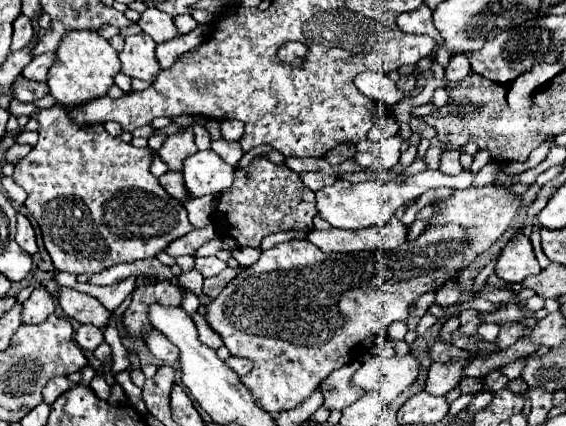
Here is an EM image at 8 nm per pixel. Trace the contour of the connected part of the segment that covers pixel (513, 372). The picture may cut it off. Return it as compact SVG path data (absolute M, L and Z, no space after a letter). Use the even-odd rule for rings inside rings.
M525 356L525 358L521 358L521 360L515 360L515 362L507 364L507 366L503 366L503 368L501 368L501 372L503 372L509 380L519 378L519 376L521 376L521 372L523 372L523 362L525 362L527 358L529 358L529 356Z

